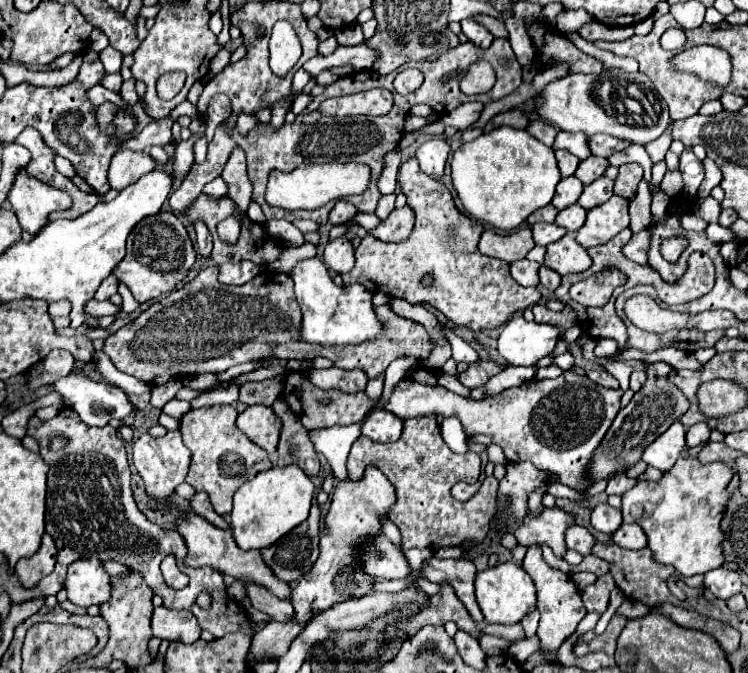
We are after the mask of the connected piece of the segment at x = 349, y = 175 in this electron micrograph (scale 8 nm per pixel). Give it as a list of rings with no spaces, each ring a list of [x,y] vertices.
[[[306,163],[292,173],[273,170],[268,179],[266,202],[282,209],[318,209],[332,199],[360,195],[370,185],[370,167],[364,163]]]

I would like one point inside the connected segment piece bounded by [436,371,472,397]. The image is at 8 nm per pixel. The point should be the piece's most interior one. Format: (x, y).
(450, 382)

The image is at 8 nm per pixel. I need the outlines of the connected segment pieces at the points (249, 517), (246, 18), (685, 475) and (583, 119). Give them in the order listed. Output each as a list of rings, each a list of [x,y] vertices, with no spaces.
[[[298,465],[272,467],[260,471],[254,479],[246,481],[234,493],[234,509],[230,513],[232,535],[240,549],[262,549],[270,547],[276,539],[286,535],[290,529],[308,519],[308,511],[314,499],[314,483]]]
[[[262,1],[262,3],[248,3],[244,5],[244,9],[240,9],[238,13],[234,13],[230,17],[232,25],[238,25],[240,31],[242,31],[242,37],[244,37],[244,45],[248,49],[246,57],[240,59],[238,63],[234,65],[228,65],[222,73],[218,73],[212,81],[206,83],[200,99],[198,99],[198,111],[200,111],[200,117],[206,121],[206,109],[208,109],[208,101],[212,99],[212,95],[216,93],[226,93],[232,101],[232,115],[228,119],[224,119],[220,123],[220,127],[224,127],[224,131],[232,131],[236,127],[236,119],[240,113],[248,113],[248,115],[256,115],[258,111],[262,109],[272,109],[274,103],[282,101],[282,99],[296,99],[296,95],[292,93],[292,77],[296,73],[296,69],[292,69],[286,77],[276,77],[268,65],[268,59],[270,59],[270,51],[268,51],[268,41],[270,41],[270,31],[272,31],[272,25],[276,21],[288,21],[292,23],[300,43],[302,43],[302,57],[300,57],[300,65],[306,63],[308,59],[312,59],[314,55],[318,55],[318,37],[316,33],[312,33],[308,27],[306,27],[306,21],[302,19],[302,13],[300,13],[300,5],[296,3],[276,3],[276,1]]]
[[[686,449],[660,481],[638,481],[622,495],[622,515],[624,523],[638,523],[644,529],[656,561],[672,565],[684,577],[692,577],[724,563],[720,551],[720,515],[730,497],[726,485],[732,479],[732,469],[724,463],[702,465],[696,457],[686,459]]]
[[[566,75],[558,81],[552,81],[544,87],[542,93],[538,93],[534,99],[538,101],[538,115],[542,119],[546,119],[548,123],[554,123],[556,127],[560,127],[562,131],[570,131],[570,133],[584,133],[584,135],[596,135],[596,133],[606,133],[612,135],[616,139],[624,139],[628,143],[640,143],[640,145],[648,145],[650,141],[658,139],[670,123],[670,117],[666,119],[666,115],[660,115],[658,119],[652,121],[652,125],[628,125],[628,123],[620,123],[616,119],[616,115],[606,115],[606,111],[600,107],[596,95],[594,95],[594,87],[598,83],[598,75]]]

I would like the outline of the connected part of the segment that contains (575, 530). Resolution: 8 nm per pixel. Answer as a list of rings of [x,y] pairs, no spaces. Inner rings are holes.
[[[572,525],[566,531],[566,545],[570,549],[578,551],[580,555],[590,555],[592,553],[592,547],[596,545],[596,539],[594,539],[594,535],[586,527]]]

